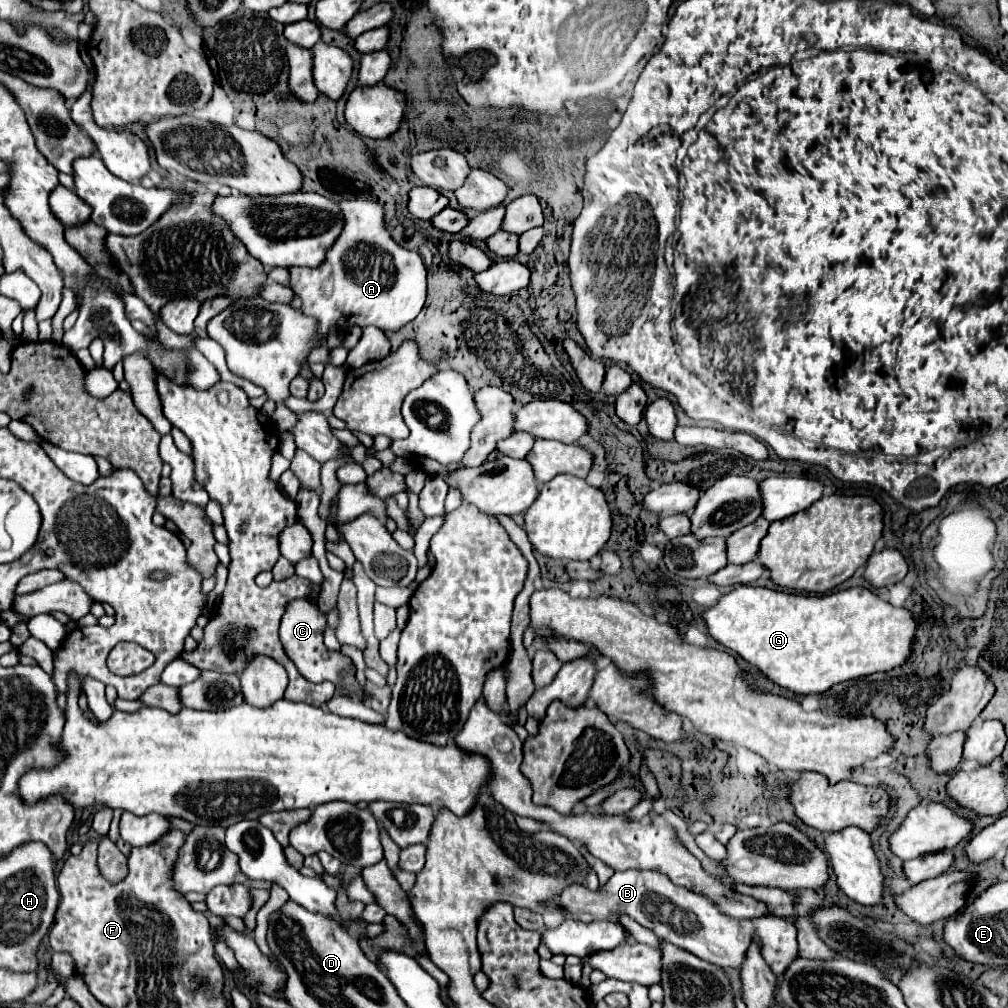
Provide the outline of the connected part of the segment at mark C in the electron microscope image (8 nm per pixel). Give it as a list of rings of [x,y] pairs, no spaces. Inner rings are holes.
[[[296,600],[296,602],[290,602],[286,612],[284,612],[284,618],[282,618],[282,624],[280,624],[280,640],[282,640],[282,646],[286,650],[286,656],[294,662],[294,666],[298,666],[298,672],[310,680],[310,682],[324,682],[324,680],[330,680],[334,684],[340,684],[344,682],[348,686],[348,690],[352,692],[352,696],[358,696],[362,698],[364,702],[370,700],[368,694],[360,692],[358,688],[358,682],[354,676],[348,676],[348,678],[340,678],[340,672],[342,670],[348,670],[352,666],[352,660],[346,658],[344,654],[340,652],[330,652],[326,646],[324,646],[324,628],[326,628],[326,614],[322,614],[318,610],[316,604],[308,602],[308,600]]]

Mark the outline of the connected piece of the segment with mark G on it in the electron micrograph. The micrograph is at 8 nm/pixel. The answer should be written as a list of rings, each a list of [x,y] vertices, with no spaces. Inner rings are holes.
[[[738,586],[722,596],[714,606],[706,608],[702,618],[706,622],[708,634],[716,642],[744,658],[772,684],[800,696],[822,694],[838,682],[892,670],[892,666],[902,666],[908,660],[916,632],[916,622],[908,610],[894,608],[868,588],[860,586],[824,596],[784,594],[758,586]]]

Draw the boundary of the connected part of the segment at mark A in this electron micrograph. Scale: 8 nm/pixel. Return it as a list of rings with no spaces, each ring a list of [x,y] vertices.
[[[340,200],[342,212],[342,232],[336,242],[330,246],[324,262],[318,268],[288,268],[290,272],[290,290],[302,298],[302,314],[308,314],[318,320],[318,346],[326,346],[328,332],[346,324],[344,330],[352,326],[376,326],[380,330],[400,330],[406,326],[424,306],[426,300],[426,266],[418,252],[398,246],[384,226],[382,206],[372,200]]]

